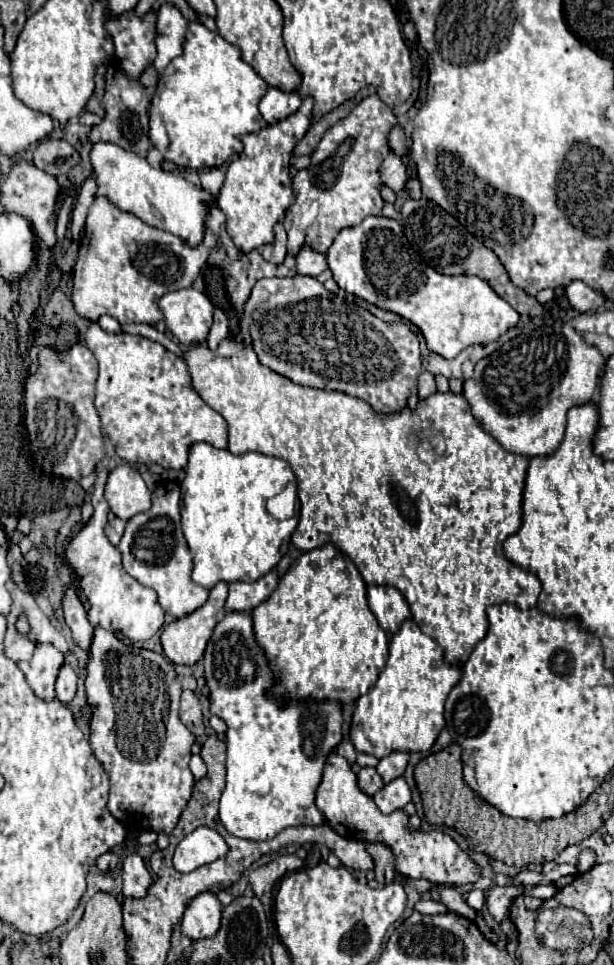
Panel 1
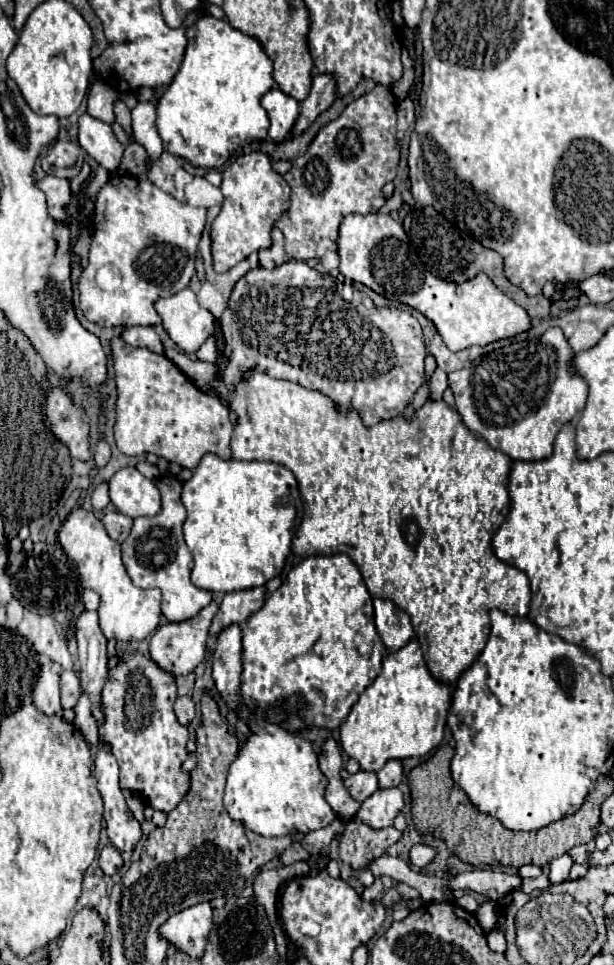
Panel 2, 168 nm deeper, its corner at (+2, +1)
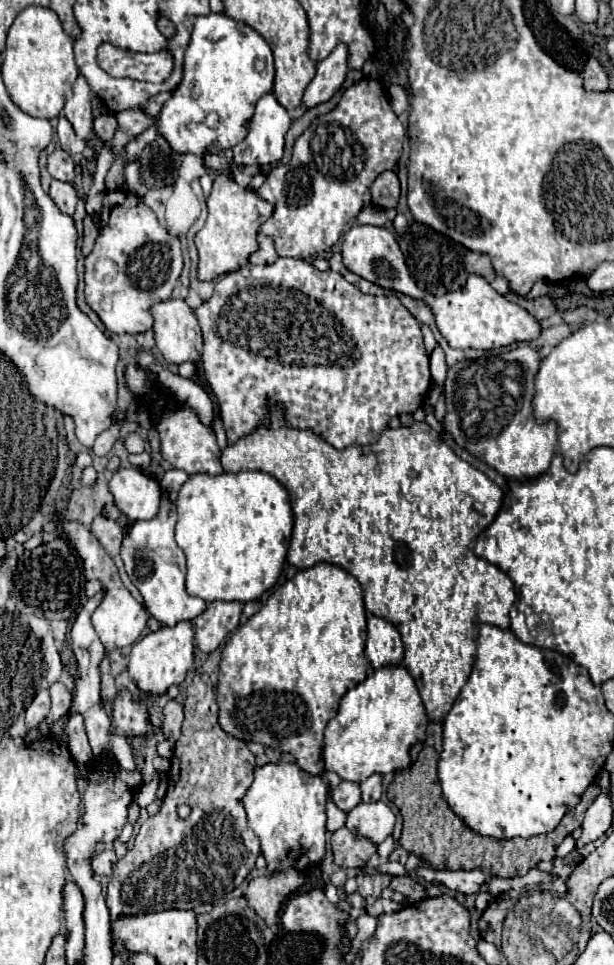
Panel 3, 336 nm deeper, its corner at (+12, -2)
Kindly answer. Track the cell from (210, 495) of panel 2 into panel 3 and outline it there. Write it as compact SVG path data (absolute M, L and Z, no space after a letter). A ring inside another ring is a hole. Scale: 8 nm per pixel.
M262 471L240 473L196 473L182 485L176 499L178 525L176 543L188 559L186 591L204 601L254 601L272 589L280 577L286 549L294 525L290 497L286 487Z

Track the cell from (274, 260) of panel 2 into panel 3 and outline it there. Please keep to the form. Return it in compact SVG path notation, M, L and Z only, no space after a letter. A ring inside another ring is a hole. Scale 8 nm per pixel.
M260 233L258 235L258 245L260 245L260 249L250 255L250 263L254 263L254 265L270 265L270 263L274 263L278 259L278 255L274 251L274 243L272 243L272 239L268 235Z

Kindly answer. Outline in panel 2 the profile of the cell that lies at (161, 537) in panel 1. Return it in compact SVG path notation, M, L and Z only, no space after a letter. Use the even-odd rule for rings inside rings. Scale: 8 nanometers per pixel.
M160 476L156 486L162 492L162 512L152 518L136 518L128 540L122 542L122 558L132 582L140 588L160 588L162 590L162 614L170 622L184 622L196 616L204 606L212 602L212 594L208 590L200 590L190 582L190 572L194 566L192 552L188 550L182 524L186 520L186 508L180 500L182 482L174 476ZM166 552L164 564L154 564L154 554Z

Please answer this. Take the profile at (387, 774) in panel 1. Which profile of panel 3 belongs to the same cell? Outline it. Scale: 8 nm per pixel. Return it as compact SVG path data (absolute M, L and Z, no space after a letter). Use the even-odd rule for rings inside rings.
M374 773L370 775L364 783L360 783L362 787L362 801L378 801L382 795L382 775Z

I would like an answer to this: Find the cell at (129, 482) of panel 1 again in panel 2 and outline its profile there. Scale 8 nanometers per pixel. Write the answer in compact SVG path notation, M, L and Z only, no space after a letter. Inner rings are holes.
M136 468L118 470L108 484L110 500L126 516L156 516L160 512L160 490Z

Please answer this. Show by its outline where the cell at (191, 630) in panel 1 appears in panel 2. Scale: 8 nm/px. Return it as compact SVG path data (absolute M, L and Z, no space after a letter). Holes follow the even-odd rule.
M210 602L206 608L202 608L194 618L184 620L180 624L166 624L160 626L154 636L150 638L150 658L156 662L164 672L172 676L186 676L190 674L206 654L206 640L208 640L208 628L212 624L214 614L218 612L218 604Z

